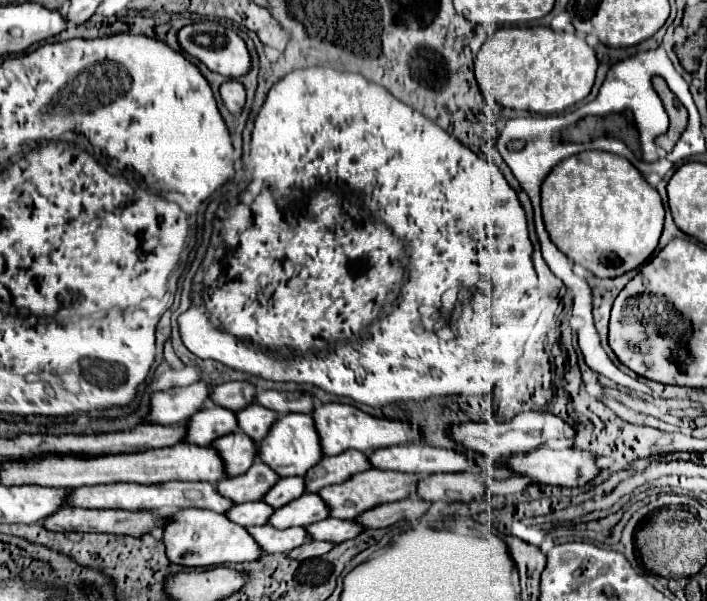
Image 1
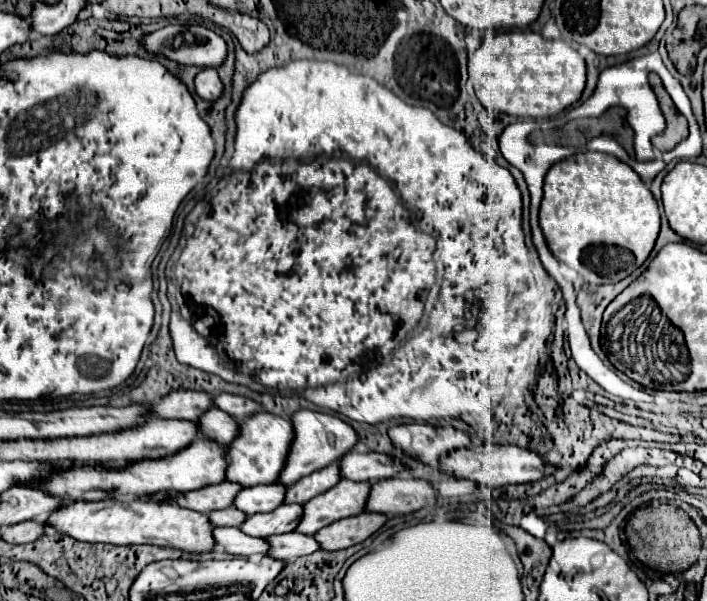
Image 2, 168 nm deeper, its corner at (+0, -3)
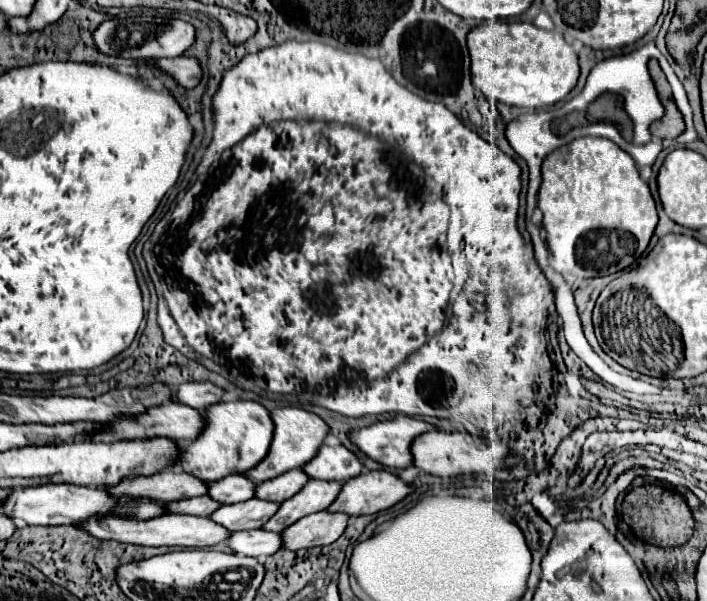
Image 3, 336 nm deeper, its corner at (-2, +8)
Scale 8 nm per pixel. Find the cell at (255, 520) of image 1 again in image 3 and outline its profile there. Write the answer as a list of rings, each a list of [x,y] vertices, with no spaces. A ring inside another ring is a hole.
[[[198,496],[192,500],[180,500],[170,502],[168,508],[172,508],[174,514],[194,514],[194,516],[210,516],[220,508],[220,502],[212,500],[210,496]]]

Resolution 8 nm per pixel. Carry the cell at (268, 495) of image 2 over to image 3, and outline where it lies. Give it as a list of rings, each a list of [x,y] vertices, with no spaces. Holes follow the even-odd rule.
[[[232,474],[232,476],[226,476],[226,480],[208,484],[208,496],[212,496],[220,504],[246,502],[256,496],[254,492],[256,492],[256,482],[242,474]]]

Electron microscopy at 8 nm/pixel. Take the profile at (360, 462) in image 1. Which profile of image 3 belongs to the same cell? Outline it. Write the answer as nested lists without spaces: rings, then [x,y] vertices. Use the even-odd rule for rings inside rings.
[[[296,468],[296,470],[290,470],[274,480],[268,480],[268,482],[262,482],[256,486],[256,498],[262,498],[262,500],[272,500],[272,502],[282,502],[282,500],[288,500],[292,498],[294,494],[298,494],[306,482],[310,480],[310,476]]]

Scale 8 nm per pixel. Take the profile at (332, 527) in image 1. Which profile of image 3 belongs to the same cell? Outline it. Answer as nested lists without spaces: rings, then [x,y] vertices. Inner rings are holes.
[[[244,530],[244,532],[234,532],[228,538],[228,544],[236,554],[242,556],[272,556],[282,548],[282,534],[280,532],[270,532],[270,530]]]

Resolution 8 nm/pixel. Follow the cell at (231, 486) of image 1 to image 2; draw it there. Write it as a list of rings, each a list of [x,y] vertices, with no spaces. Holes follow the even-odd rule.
[[[216,483],[216,485],[206,485],[202,489],[190,491],[190,493],[168,493],[168,503],[174,503],[178,507],[186,507],[192,511],[200,511],[200,513],[210,513],[214,509],[226,509],[230,507],[230,503],[234,501],[236,493],[242,487],[236,483]]]

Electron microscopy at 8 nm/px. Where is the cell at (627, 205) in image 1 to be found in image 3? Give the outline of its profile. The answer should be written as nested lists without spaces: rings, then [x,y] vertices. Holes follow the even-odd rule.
[[[578,138],[568,146],[548,154],[542,164],[542,186],[538,192],[538,208],[544,214],[542,228],[548,232],[548,248],[556,262],[564,262],[578,278],[608,276],[634,264],[654,234],[658,224],[656,202],[648,184],[640,178],[634,160],[606,138]]]

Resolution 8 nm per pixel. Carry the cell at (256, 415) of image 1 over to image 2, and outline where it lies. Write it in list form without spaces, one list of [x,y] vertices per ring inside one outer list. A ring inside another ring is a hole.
[[[216,409],[206,411],[206,415],[202,415],[202,419],[196,421],[196,427],[202,437],[208,437],[210,441],[214,441],[222,447],[232,443],[238,433],[238,421]]]

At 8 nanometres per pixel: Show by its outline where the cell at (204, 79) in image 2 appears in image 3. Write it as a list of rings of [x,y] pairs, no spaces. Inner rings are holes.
[[[178,56],[176,60],[158,60],[158,64],[166,72],[170,72],[176,78],[176,82],[182,84],[184,88],[198,86],[198,82],[202,78],[202,64],[196,58]]]

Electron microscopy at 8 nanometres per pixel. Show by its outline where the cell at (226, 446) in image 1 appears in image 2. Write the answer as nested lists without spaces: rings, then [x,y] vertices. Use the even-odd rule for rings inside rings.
[[[206,437],[194,439],[188,447],[180,449],[174,455],[166,455],[160,459],[138,459],[128,461],[124,467],[106,467],[106,465],[78,465],[70,467],[70,471],[62,471],[62,475],[54,475],[50,483],[38,483],[48,495],[66,501],[102,501],[102,499],[122,499],[122,497],[148,497],[158,491],[194,491],[206,485],[222,483],[226,471],[226,451],[218,447],[214,441]]]

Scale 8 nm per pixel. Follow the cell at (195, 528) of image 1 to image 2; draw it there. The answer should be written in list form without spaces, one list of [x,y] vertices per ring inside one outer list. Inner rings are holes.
[[[138,497],[132,499],[106,499],[106,501],[76,501],[58,511],[52,511],[44,521],[46,527],[52,527],[72,539],[90,541],[90,543],[114,543],[114,545],[132,545],[132,543],[150,543],[160,547],[174,547],[192,553],[204,553],[214,547],[212,525],[208,515],[182,509],[172,503],[144,501]]]

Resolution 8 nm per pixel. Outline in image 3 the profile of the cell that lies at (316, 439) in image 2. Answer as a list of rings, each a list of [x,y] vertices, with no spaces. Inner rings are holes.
[[[286,406],[286,408],[272,410],[272,420],[274,420],[274,440],[272,440],[270,452],[256,468],[252,468],[252,472],[246,472],[248,478],[256,482],[272,480],[288,470],[306,466],[318,454],[324,438],[328,436],[328,424],[318,414],[302,410],[298,406]]]

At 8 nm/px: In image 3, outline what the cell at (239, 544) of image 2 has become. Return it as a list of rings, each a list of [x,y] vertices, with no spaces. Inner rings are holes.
[[[168,514],[160,516],[158,520],[128,520],[120,516],[108,516],[100,520],[88,520],[88,524],[80,524],[78,528],[84,528],[96,538],[102,540],[118,540],[128,544],[144,544],[144,546],[192,546],[192,548],[206,548],[214,544],[222,544],[230,538],[230,530],[220,526],[208,516],[186,516],[186,514]]]

